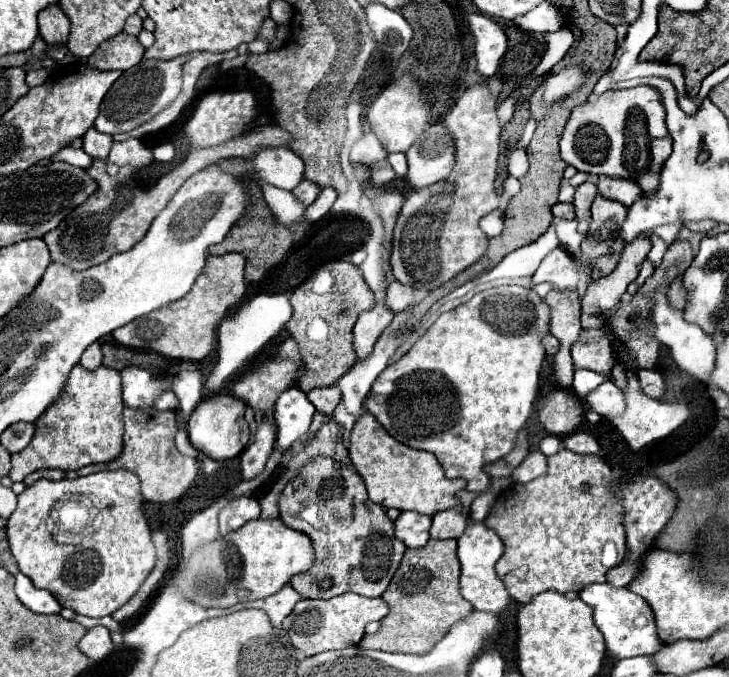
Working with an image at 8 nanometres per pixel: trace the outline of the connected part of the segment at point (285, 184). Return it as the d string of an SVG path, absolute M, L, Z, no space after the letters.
M287 147L263 149L251 163L263 181L287 191L297 187L303 179L303 161Z

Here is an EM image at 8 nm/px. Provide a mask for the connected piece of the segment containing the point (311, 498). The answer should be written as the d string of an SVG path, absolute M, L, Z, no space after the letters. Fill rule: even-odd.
M319 457L305 467L309 469L299 471L303 483L299 487L289 483L279 501L283 523L309 535L317 555L307 573L291 579L293 589L305 599L331 599L349 591L381 597L405 553L405 545L393 537L393 521L381 505L369 501L365 483L353 467L329 457ZM331 467L345 467L345 477ZM331 511L337 511L339 519L333 519Z

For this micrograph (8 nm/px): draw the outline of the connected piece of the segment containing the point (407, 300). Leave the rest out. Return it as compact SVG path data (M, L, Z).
M393 281L387 287L387 293L385 293L383 301L393 313L399 313L399 311L407 309L413 303L413 297L415 297L413 293L415 293L413 287L407 287L407 285L401 285L399 281Z

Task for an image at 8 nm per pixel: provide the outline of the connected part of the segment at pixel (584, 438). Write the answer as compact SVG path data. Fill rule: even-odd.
M575 431L575 433L567 435L567 437L563 437L561 445L565 449L571 449L573 453L579 453L579 455L599 455L601 453L599 443L595 441L595 437L591 437L585 431Z

